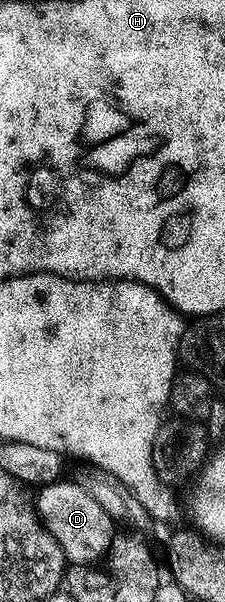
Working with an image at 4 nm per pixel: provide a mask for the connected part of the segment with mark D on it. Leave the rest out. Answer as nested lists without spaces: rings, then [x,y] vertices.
[[[60,481],[38,488],[33,507],[44,531],[52,535],[63,550],[68,564],[95,563],[111,547],[113,516],[98,504],[90,490],[75,483]]]

